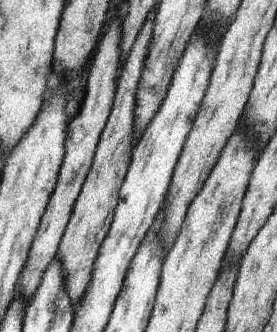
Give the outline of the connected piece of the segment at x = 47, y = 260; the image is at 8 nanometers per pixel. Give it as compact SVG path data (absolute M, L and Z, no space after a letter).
M119 17L112 20L114 20L114 22L110 24L110 28L106 30L106 33L98 42L95 50L96 53L93 54L94 60L92 60L92 64L90 64L88 78L86 78L84 101L81 103L77 115L67 124L65 153L62 164L60 165L56 186L54 187L44 214L39 222L39 227L32 241L26 264L19 276L18 294L21 300L26 302L26 306L28 306L31 301L33 294L38 290L39 284L42 282L43 274L58 252L58 247L65 228L69 223L74 203L80 194L82 185L92 166L93 156L95 155L95 150L100 140L100 134L102 134L104 130L113 105L120 68L119 44L123 18Z

